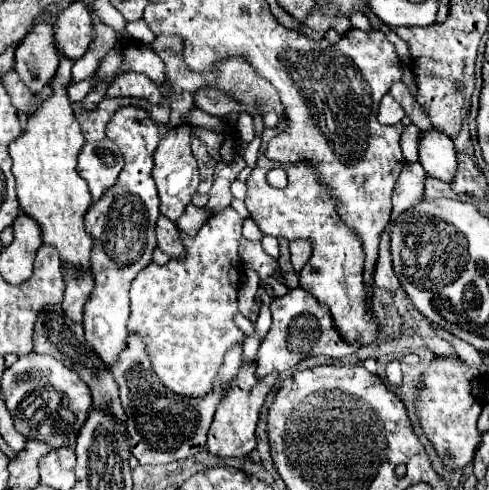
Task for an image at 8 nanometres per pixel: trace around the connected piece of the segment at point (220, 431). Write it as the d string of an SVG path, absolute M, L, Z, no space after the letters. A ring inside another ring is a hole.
M253 364L241 366L241 372L233 378L233 388L229 390L229 396L225 396L219 402L213 424L207 432L207 450L211 454L221 456L221 458L245 458L247 454L251 454L257 448L255 428L259 422L261 406L271 388L273 388L273 384L269 378L257 380L257 376L253 372Z

